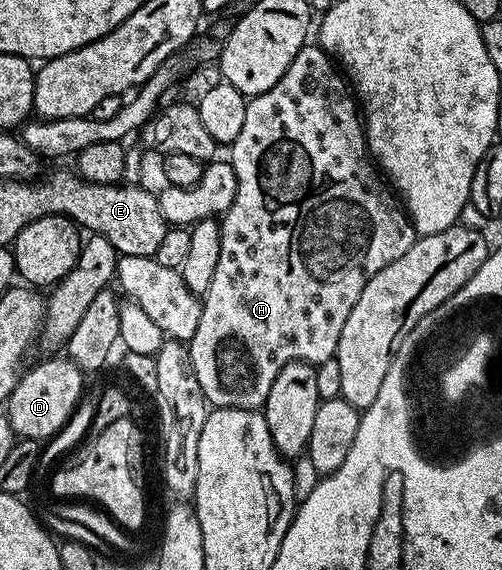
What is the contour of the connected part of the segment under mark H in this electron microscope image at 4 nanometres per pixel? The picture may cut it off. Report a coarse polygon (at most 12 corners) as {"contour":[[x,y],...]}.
{"contour":[[331,54],[248,100],[189,348],[262,410],[417,234]]}

